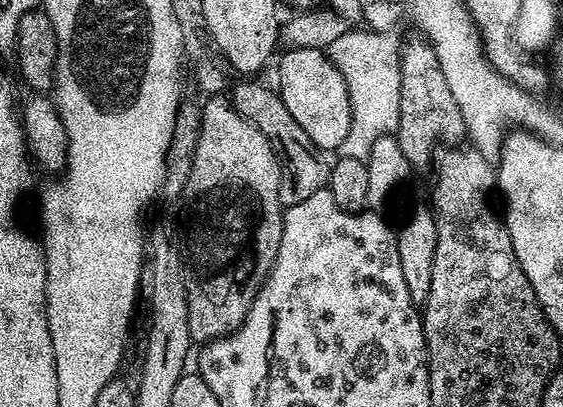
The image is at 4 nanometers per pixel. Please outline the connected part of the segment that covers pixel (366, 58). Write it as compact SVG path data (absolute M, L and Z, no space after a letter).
M368 28L350 29L339 36L327 49L333 66L339 68L347 84L351 100L351 132L343 140L339 154L342 158L364 159L371 144L379 136L393 134L399 124L399 88L401 87L401 48L396 33L374 33Z

